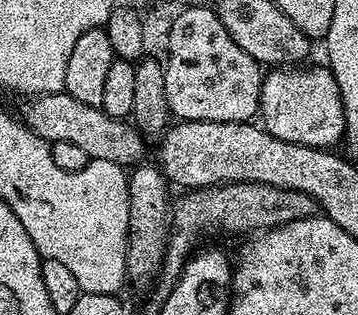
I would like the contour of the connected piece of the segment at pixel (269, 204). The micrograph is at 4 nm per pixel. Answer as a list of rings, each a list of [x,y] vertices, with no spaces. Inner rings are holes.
[[[219,183],[215,187],[199,187],[190,190],[181,200],[176,200],[171,211],[171,230],[168,232],[165,260],[159,274],[160,282],[165,285],[176,283],[181,272],[185,270],[185,264],[198,250],[201,235],[208,231],[249,231],[245,233],[257,233],[262,229],[282,227],[284,223],[310,219],[318,214],[319,208],[315,200],[307,193],[299,193],[295,189],[279,189],[275,185],[263,185],[262,183]]]

